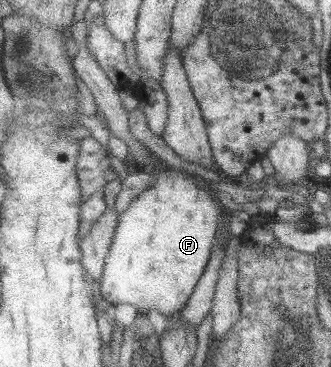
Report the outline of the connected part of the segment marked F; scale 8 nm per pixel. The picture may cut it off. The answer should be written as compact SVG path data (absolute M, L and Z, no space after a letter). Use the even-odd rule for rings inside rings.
M159 161L152 173L157 176L152 188L140 194L120 216L105 273L100 280L100 289L104 303L133 304L142 314L148 314L156 308L169 318L186 304L211 258L212 241L218 224L216 214L222 213L222 209L218 202L214 204L210 198L212 190L198 187L201 181L198 176L186 174Z

